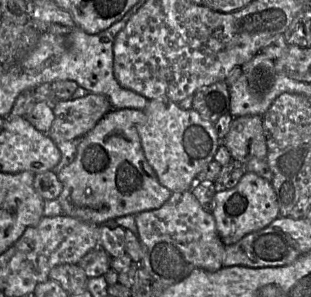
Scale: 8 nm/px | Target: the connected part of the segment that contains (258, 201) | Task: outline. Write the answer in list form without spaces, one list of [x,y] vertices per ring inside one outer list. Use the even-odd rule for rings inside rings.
[[[245,172],[234,188],[218,188],[211,213],[221,240],[228,246],[268,226],[279,216],[279,204],[271,182],[254,172]]]

